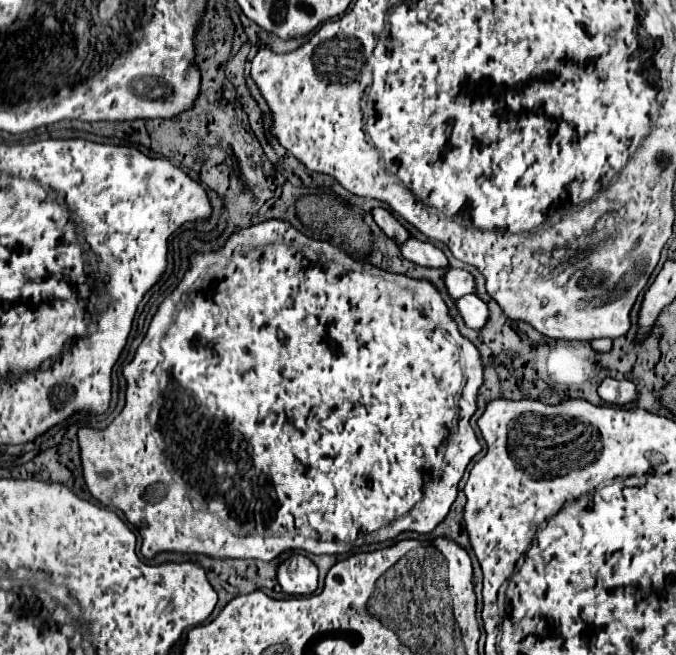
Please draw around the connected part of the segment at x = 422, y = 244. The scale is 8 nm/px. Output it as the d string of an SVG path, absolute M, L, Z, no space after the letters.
M409 237L403 245L401 245L401 253L407 261L413 261L417 265L423 267L447 267L447 257L441 249L437 249L433 243L427 241L419 241L415 237Z

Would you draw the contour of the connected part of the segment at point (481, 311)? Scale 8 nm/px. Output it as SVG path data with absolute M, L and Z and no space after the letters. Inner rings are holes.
M469 293L463 299L459 297L459 299L455 299L455 305L457 305L457 309L459 309L459 313L461 313L467 327L481 329L485 325L489 311L487 311L487 305L477 295Z

